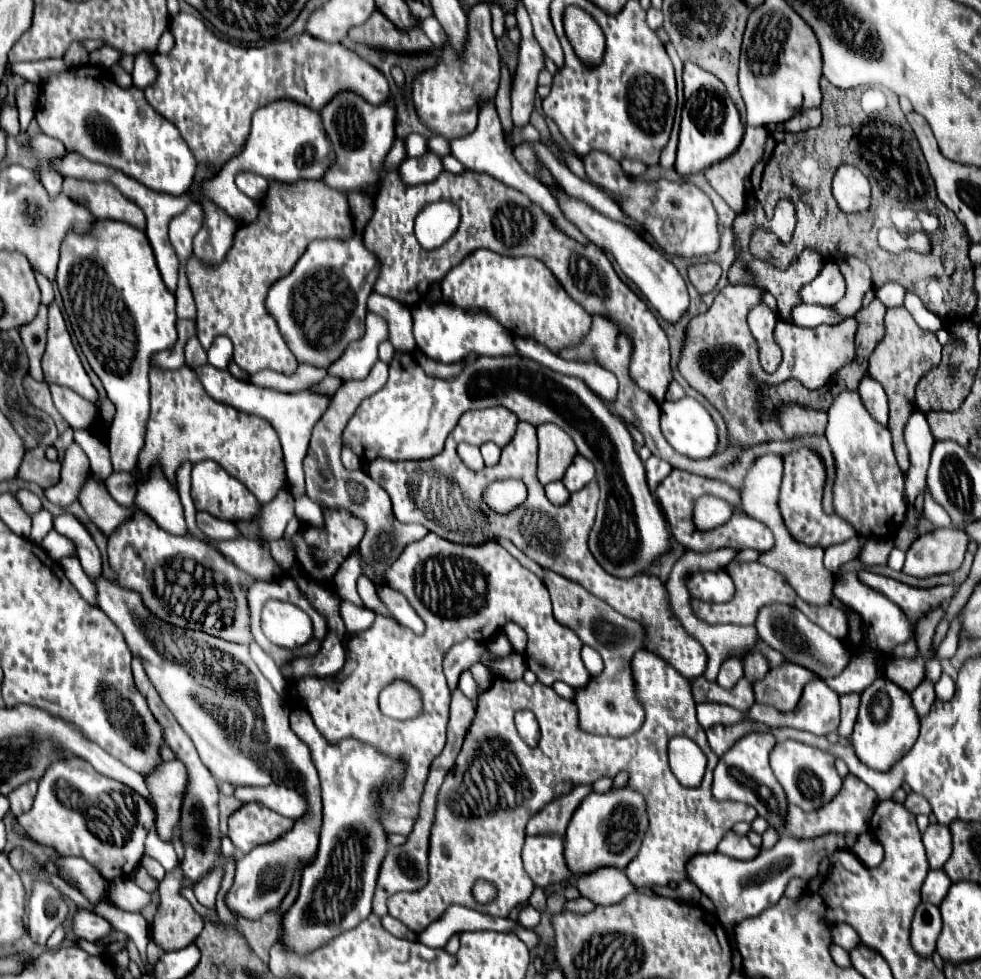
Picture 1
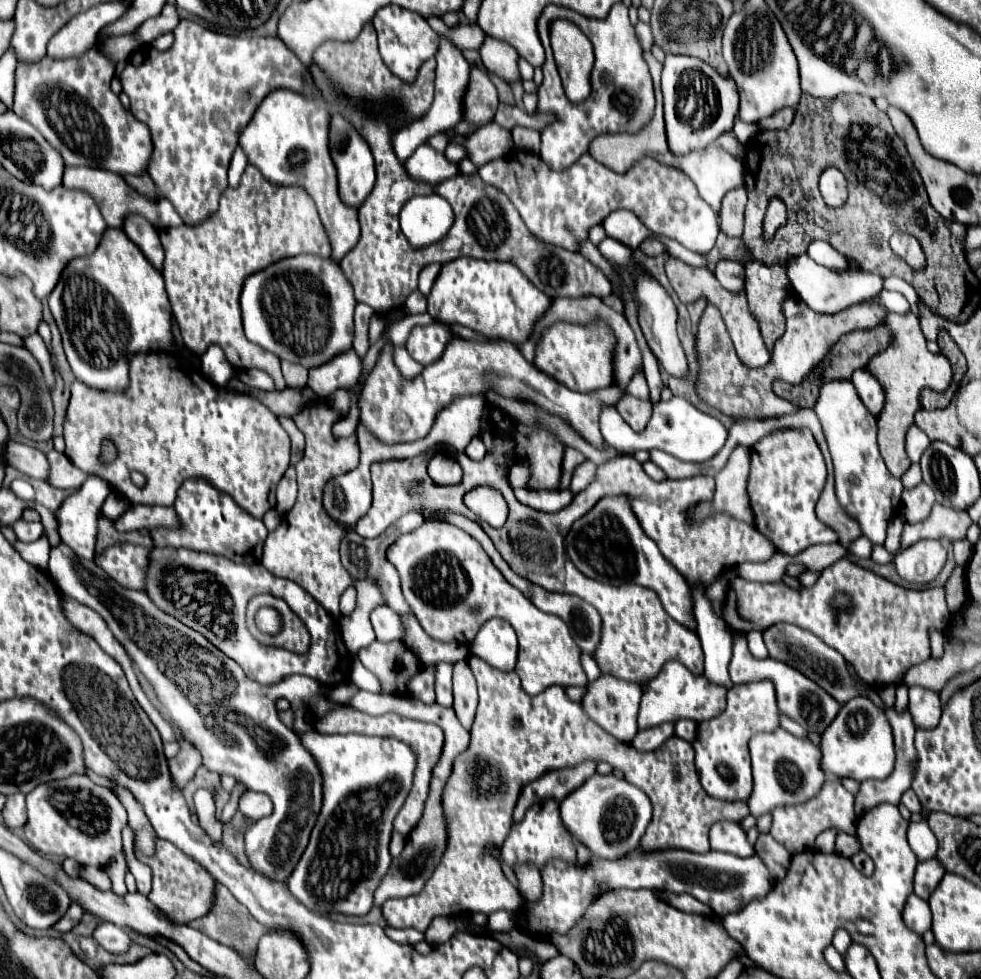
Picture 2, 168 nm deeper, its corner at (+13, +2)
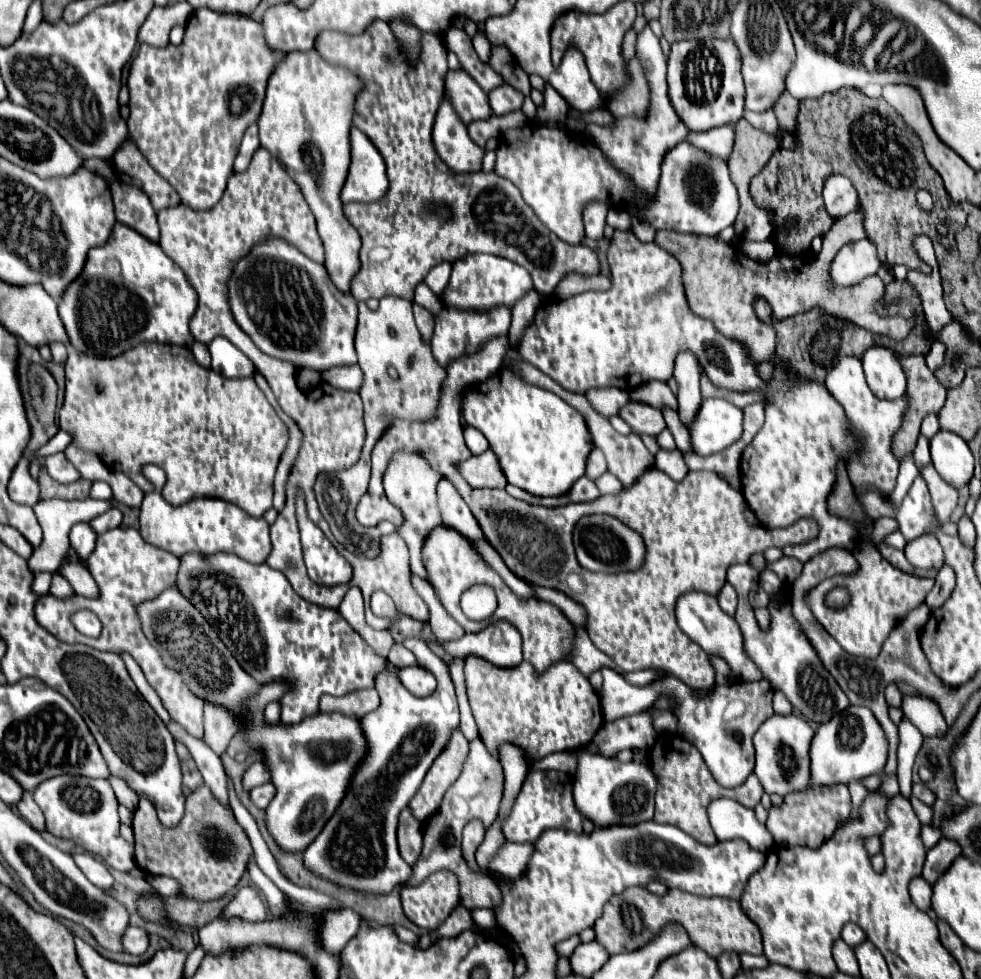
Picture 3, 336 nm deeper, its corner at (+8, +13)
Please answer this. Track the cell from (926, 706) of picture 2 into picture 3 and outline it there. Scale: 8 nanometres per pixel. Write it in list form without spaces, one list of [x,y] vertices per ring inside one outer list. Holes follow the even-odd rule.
[[[906,694],[902,700],[902,712],[922,732],[922,736],[942,736],[948,728],[940,706],[926,696]]]

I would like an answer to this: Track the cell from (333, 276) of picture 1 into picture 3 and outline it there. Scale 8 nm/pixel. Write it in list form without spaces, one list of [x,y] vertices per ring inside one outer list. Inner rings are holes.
[[[270,238],[264,244],[254,246],[252,252],[234,266],[228,288],[234,320],[262,352],[280,360],[288,360],[294,366],[312,368],[318,372],[324,372],[332,366],[348,366],[358,362],[354,350],[354,332],[358,320],[356,298],[350,292],[340,292],[332,280],[328,280],[328,272],[322,264],[316,264],[288,242]]]

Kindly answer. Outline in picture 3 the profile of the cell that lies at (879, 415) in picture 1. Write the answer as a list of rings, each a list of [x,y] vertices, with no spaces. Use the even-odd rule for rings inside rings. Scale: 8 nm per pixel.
[[[872,346],[862,356],[862,366],[870,390],[882,400],[902,398],[906,392],[906,376],[898,364],[894,350]]]

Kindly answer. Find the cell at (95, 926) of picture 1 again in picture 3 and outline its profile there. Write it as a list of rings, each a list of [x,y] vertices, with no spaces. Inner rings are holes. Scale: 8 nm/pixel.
[[[130,926],[128,932],[124,932],[124,940],[122,940],[124,952],[130,954],[142,954],[148,948],[148,934],[142,928]]]

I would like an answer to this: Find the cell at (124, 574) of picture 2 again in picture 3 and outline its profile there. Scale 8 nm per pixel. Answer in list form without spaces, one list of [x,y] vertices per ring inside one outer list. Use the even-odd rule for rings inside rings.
[[[114,528],[114,530],[108,530],[98,536],[96,550],[88,556],[88,570],[94,576],[96,584],[100,586],[100,598],[90,600],[84,596],[74,596],[74,598],[58,600],[58,598],[46,594],[36,604],[38,624],[44,626],[50,634],[54,634],[62,642],[70,642],[70,644],[80,642],[80,644],[92,646],[96,650],[116,652],[116,654],[130,652],[134,656],[134,660],[142,666],[150,686],[162,698],[172,720],[178,722],[194,738],[202,738],[202,732],[204,732],[202,730],[202,706],[204,706],[204,702],[198,700],[188,690],[188,686],[182,682],[178,672],[172,672],[170,668],[164,666],[156,648],[152,648],[150,642],[146,640],[146,636],[142,634],[140,620],[136,616],[138,602],[154,598],[162,590],[176,584],[178,558],[162,548],[156,548],[156,546],[144,542],[144,538],[140,536],[140,532],[136,528]],[[76,608],[88,608],[100,618],[102,634],[98,638],[88,638],[88,636],[76,632],[76,628],[72,628],[70,618],[72,618],[72,612],[76,612]]]

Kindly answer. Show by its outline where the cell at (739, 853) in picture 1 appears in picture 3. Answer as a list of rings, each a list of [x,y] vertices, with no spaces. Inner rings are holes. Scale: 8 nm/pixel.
[[[718,798],[708,806],[708,818],[718,840],[746,840],[754,850],[768,852],[774,846],[772,834],[760,824],[754,812],[730,798]]]

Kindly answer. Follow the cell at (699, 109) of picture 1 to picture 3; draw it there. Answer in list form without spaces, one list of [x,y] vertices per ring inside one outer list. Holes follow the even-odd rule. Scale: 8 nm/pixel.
[[[698,40],[674,42],[668,58],[668,96],[672,108],[686,124],[690,132],[704,132],[708,128],[718,128],[724,124],[734,124],[744,112],[744,82],[740,74],[740,52],[732,40],[708,40],[708,44]]]

